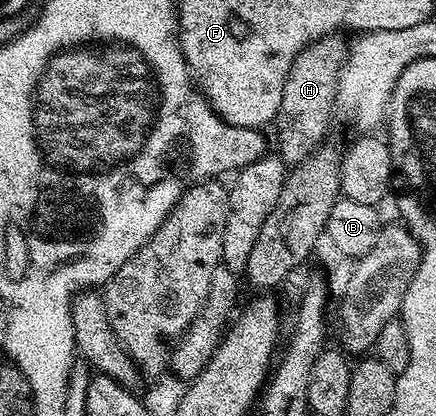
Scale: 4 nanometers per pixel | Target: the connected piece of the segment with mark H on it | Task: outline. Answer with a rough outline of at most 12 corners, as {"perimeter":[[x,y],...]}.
{"perimeter":[[341,35],[299,51],[283,83],[276,152],[316,153],[349,55]]}

